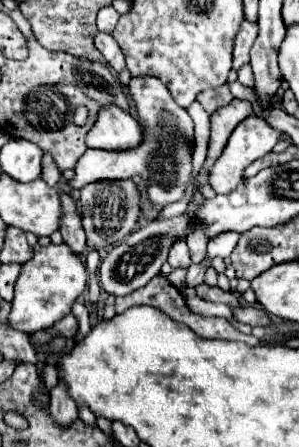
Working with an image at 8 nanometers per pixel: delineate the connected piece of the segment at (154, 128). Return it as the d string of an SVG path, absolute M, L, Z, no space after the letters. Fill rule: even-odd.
M140 77L132 79L130 95L138 111L138 119L142 125L142 145L124 151L106 151L106 149L86 149L86 153L78 159L74 171L76 177L70 181L72 187L80 189L92 181L100 179L130 179L142 177L148 181L148 199L154 205L170 205L180 201L186 195L186 187L192 175L192 147L194 147L194 123L184 107L180 107L166 85L156 77ZM178 145L186 145L186 161L180 161L176 149Z

